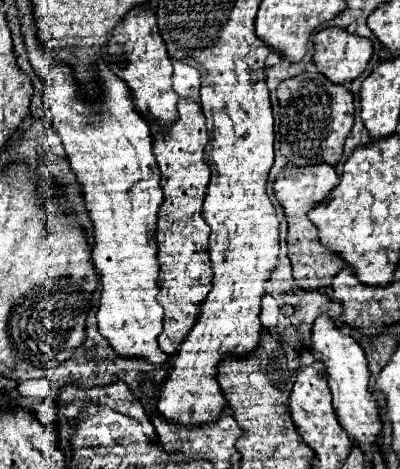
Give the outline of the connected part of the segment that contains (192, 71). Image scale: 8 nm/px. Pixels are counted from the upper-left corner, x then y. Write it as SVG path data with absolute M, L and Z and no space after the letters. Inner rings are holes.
M172 60L172 64L174 64L174 76L172 76L174 92L180 98L198 102L200 100L200 96L198 96L198 90L200 90L200 72L196 68L180 62L180 60Z

